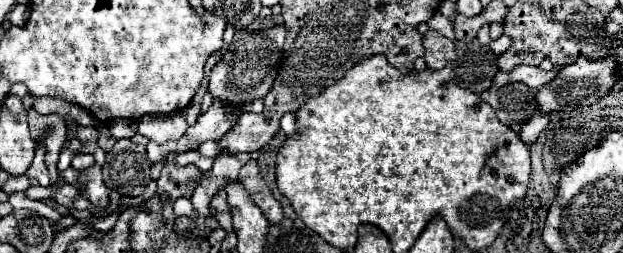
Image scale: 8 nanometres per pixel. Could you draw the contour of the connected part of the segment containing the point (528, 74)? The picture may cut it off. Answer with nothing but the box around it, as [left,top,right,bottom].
[493,65,561,87]

